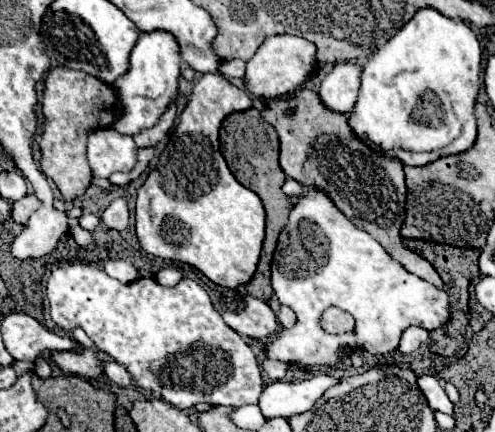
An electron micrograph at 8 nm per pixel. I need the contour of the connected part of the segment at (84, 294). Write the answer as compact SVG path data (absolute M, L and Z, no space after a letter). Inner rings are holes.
M69 262L51 272L45 292L51 320L61 330L73 332L75 328L83 328L99 352L127 368L141 390L151 390L155 396L173 404L175 408L189 410L203 402L215 406L257 404L263 390L263 380L255 354L251 352L249 344L225 324L221 314L213 308L209 292L195 280L183 278L175 286L161 286L153 276L149 276L123 284L107 276L95 264Z

